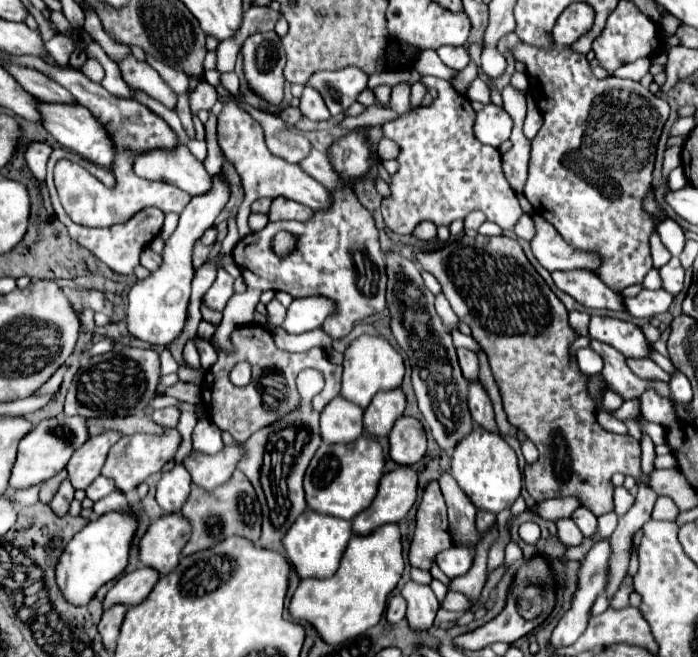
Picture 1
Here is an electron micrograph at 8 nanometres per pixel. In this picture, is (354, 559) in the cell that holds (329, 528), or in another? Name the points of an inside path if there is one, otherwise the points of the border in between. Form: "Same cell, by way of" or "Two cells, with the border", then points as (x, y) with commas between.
Two cells, with the border (301, 580), (307, 578), (325, 579), (334, 575), (339, 569), (342, 557), (345, 555), (348, 543), (353, 535)

